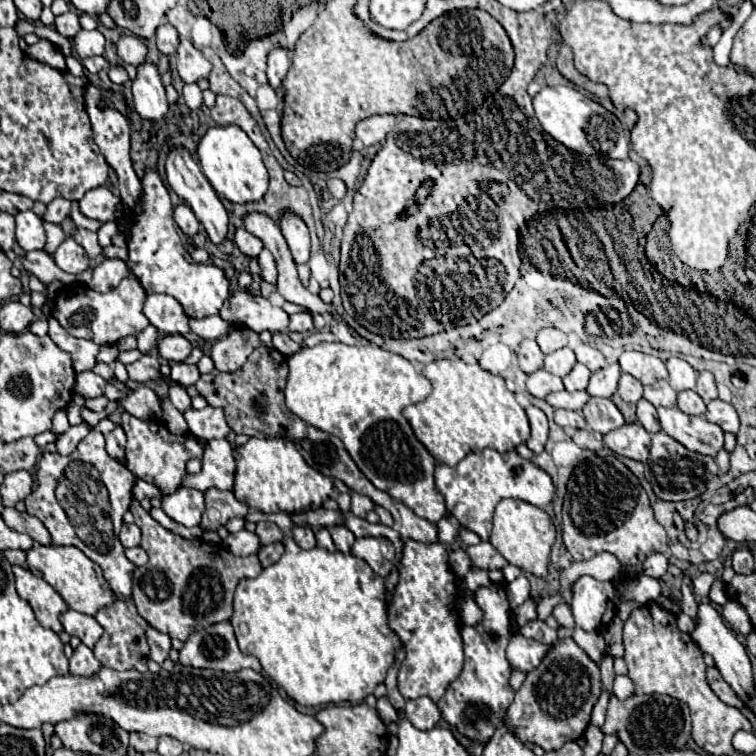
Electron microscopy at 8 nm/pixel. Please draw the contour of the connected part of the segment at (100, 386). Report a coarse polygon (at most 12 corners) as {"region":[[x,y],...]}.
{"region":[[95,372],[77,374],[75,392],[83,398],[105,394],[105,380]]}

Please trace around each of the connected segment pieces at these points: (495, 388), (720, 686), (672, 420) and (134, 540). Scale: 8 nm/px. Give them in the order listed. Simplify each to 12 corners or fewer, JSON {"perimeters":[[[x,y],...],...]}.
{"perimeters":[[[477,362],[423,368],[431,394],[407,406],[437,462],[511,452],[529,420]],[[707,668],[707,684],[721,702],[743,710],[743,702],[731,692],[715,668]],[[677,406],[657,408],[663,432],[715,458],[721,426]],[[123,524],[119,540],[125,548],[139,546],[137,524]]]}

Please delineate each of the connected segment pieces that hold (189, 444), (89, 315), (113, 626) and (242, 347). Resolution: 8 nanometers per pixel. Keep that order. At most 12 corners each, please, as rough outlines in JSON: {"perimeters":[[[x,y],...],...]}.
{"perimeters":[[[123,412],[129,472],[173,494],[187,460],[203,456],[191,434]],[[127,276],[107,294],[67,286],[53,318],[99,346],[149,326],[145,290]],[[131,600],[97,612],[93,654],[115,670],[147,672],[149,624]],[[241,326],[211,346],[219,372],[233,374],[259,344]]]}

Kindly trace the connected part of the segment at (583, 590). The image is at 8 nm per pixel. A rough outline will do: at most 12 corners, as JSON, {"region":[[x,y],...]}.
{"region":[[591,576],[573,586],[579,628],[603,632],[615,616],[615,588]]}

